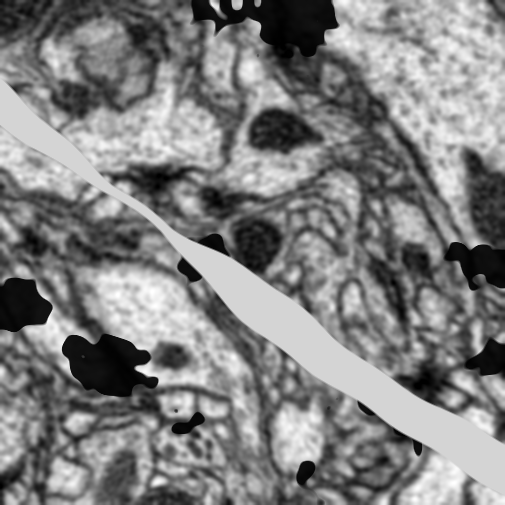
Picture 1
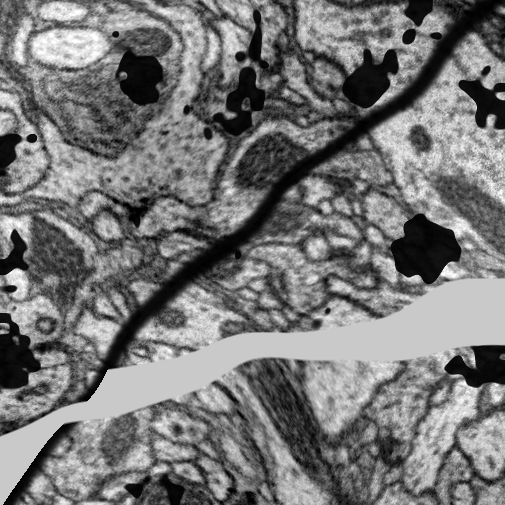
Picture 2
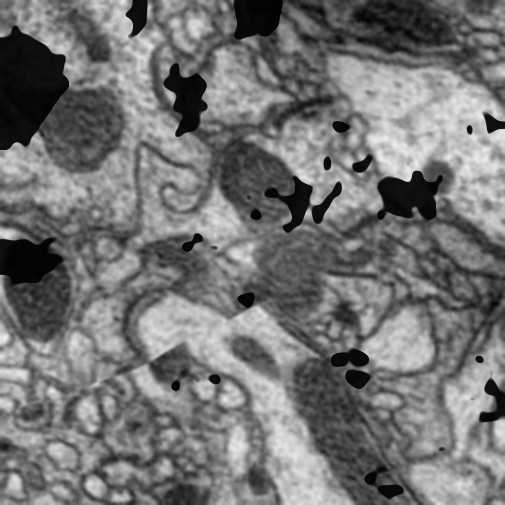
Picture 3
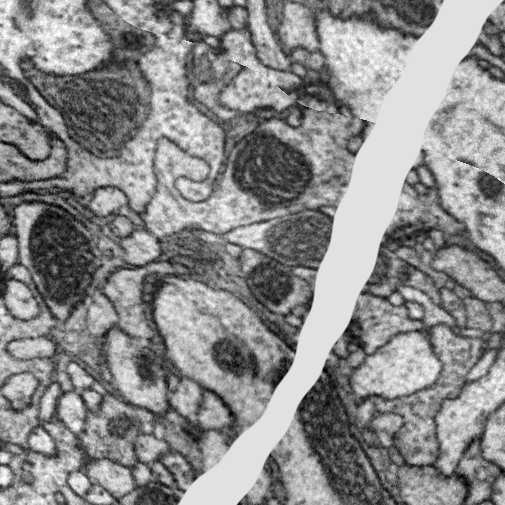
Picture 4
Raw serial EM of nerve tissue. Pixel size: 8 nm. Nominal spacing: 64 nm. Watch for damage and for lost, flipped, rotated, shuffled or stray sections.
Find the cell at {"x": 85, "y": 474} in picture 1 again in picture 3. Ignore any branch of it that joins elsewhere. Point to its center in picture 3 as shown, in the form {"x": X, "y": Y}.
{"x": 87, "y": 408}

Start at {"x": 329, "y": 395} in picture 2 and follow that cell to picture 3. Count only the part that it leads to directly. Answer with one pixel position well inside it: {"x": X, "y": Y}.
{"x": 403, "y": 343}

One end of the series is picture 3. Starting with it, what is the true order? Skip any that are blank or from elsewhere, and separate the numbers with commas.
3, 4, 2, 1

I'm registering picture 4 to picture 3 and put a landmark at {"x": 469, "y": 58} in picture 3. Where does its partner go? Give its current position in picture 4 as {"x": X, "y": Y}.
{"x": 493, "y": 60}

